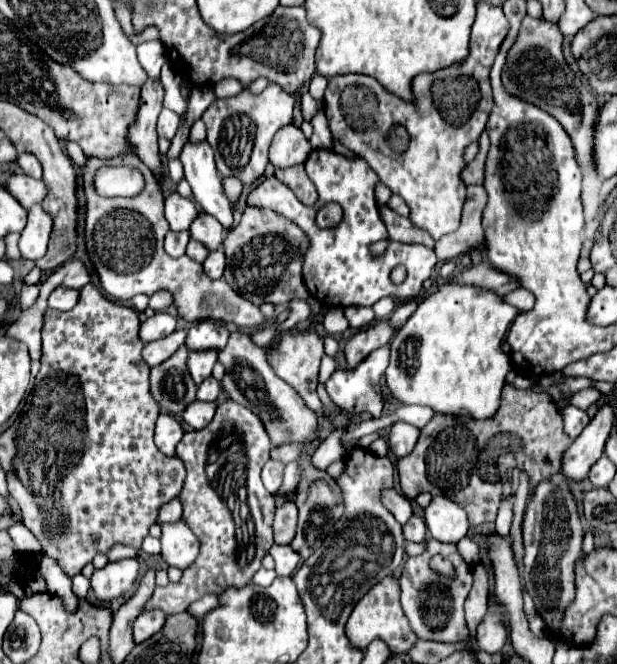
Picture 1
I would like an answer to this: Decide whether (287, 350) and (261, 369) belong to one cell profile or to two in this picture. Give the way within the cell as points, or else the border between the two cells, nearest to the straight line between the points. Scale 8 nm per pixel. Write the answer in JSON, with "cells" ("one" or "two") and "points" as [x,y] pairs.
{"cells":"two","points":[[279,335],[277,348],[269,352],[270,363],[274,371],[286,383],[289,383],[296,390],[296,393],[302,397],[304,403],[315,412]]}

